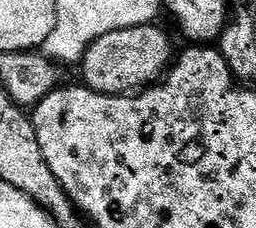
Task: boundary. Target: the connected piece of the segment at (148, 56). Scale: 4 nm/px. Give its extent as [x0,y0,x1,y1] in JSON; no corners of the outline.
[81,22,173,96]

